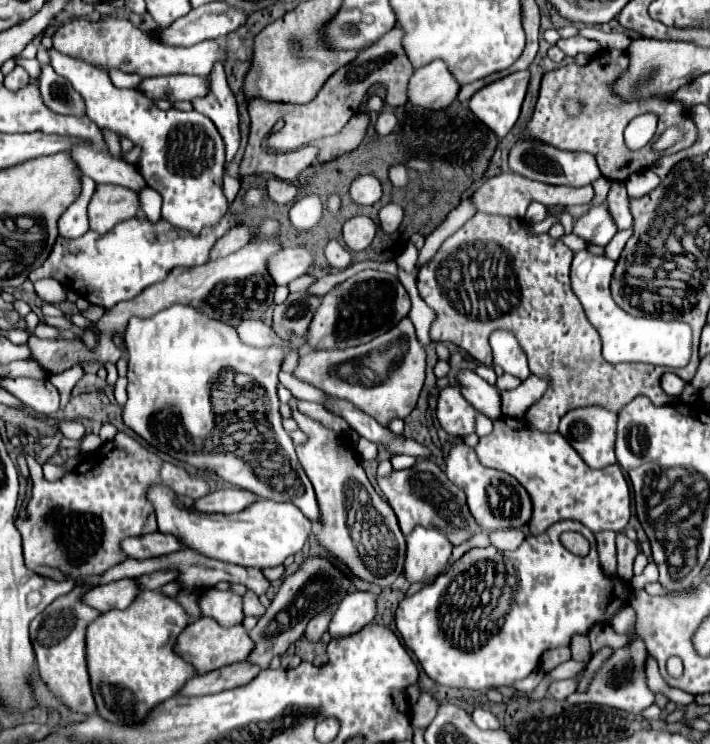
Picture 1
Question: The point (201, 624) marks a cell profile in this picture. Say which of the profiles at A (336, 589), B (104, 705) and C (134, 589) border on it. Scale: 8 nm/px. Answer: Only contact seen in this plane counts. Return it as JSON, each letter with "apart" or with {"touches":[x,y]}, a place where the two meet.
{"A":{"touches":[253,643]},"B":{"touches":[183,658]},"C":"apart"}

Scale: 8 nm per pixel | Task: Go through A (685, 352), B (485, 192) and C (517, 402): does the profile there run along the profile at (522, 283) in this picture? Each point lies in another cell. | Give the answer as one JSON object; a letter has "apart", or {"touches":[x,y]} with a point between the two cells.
{"A":{"touches":[597,330]},"B":{"touches":[500,215]},"C":{"touches":[542,395]}}

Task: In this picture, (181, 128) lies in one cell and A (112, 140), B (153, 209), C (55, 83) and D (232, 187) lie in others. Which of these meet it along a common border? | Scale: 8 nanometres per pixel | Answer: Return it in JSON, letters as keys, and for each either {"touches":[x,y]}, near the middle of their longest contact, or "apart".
{"A":{"touches":[111,131]},"B":{"touches":[159,195]},"C":{"touches":[62,76]},"D":{"touches":[223,190]}}

